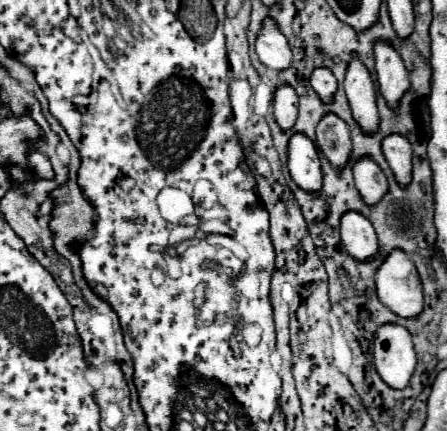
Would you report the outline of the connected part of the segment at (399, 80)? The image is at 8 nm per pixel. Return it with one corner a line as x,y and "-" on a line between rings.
378,42
374,48
374,56
376,56
376,74
380,92
386,104
390,104
390,108
398,108
398,100
402,100
402,96
410,88
404,62
388,42

